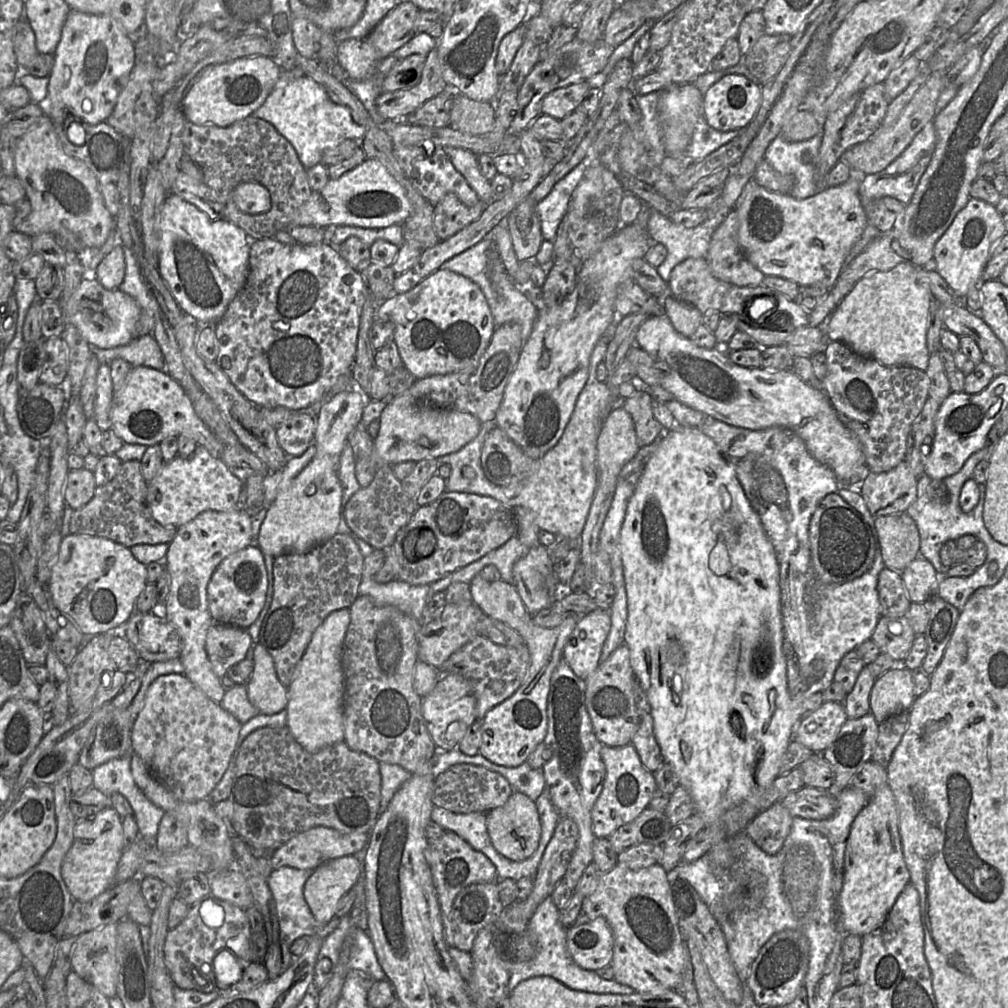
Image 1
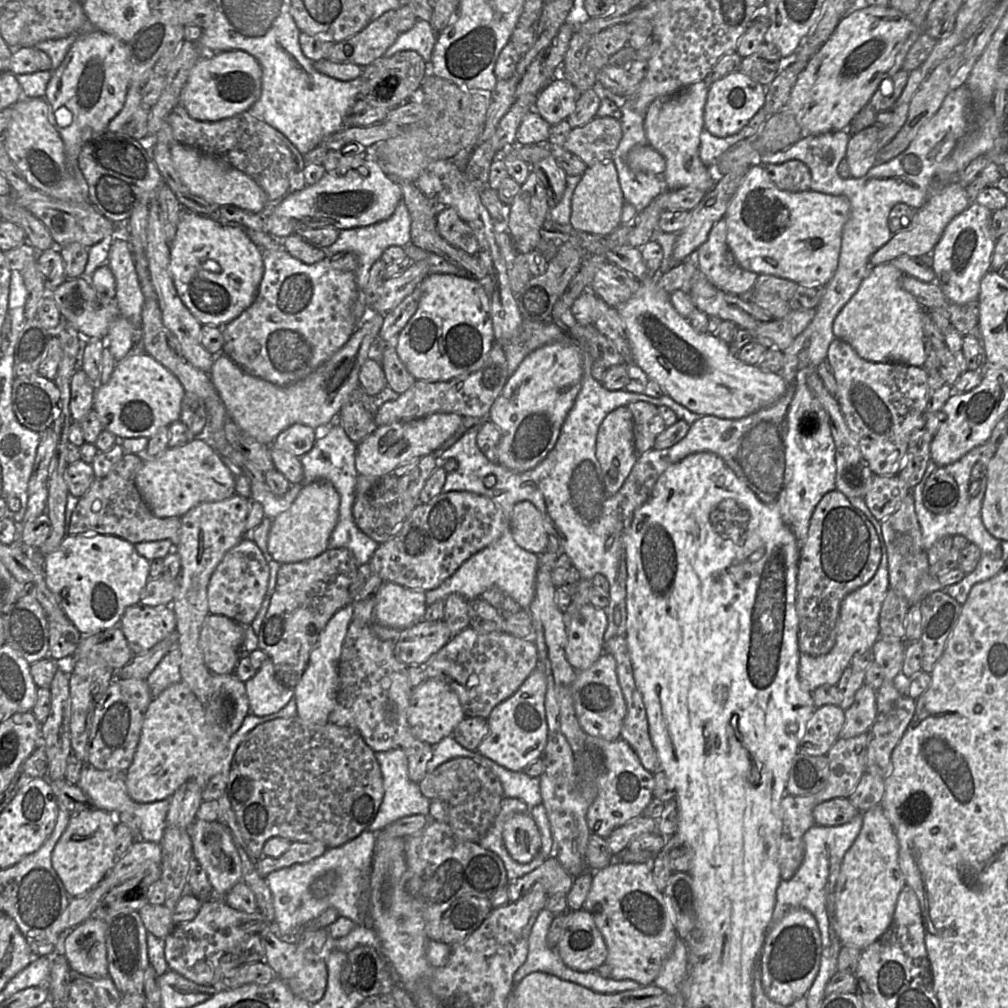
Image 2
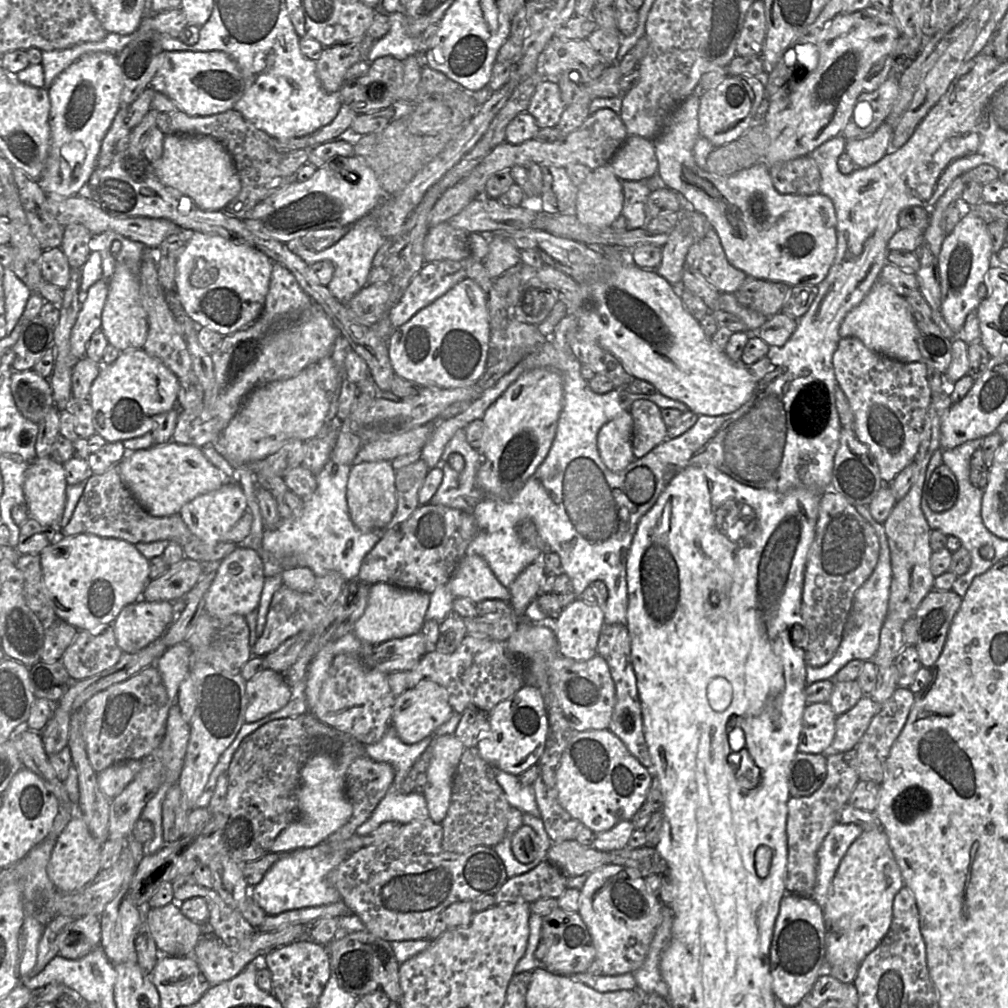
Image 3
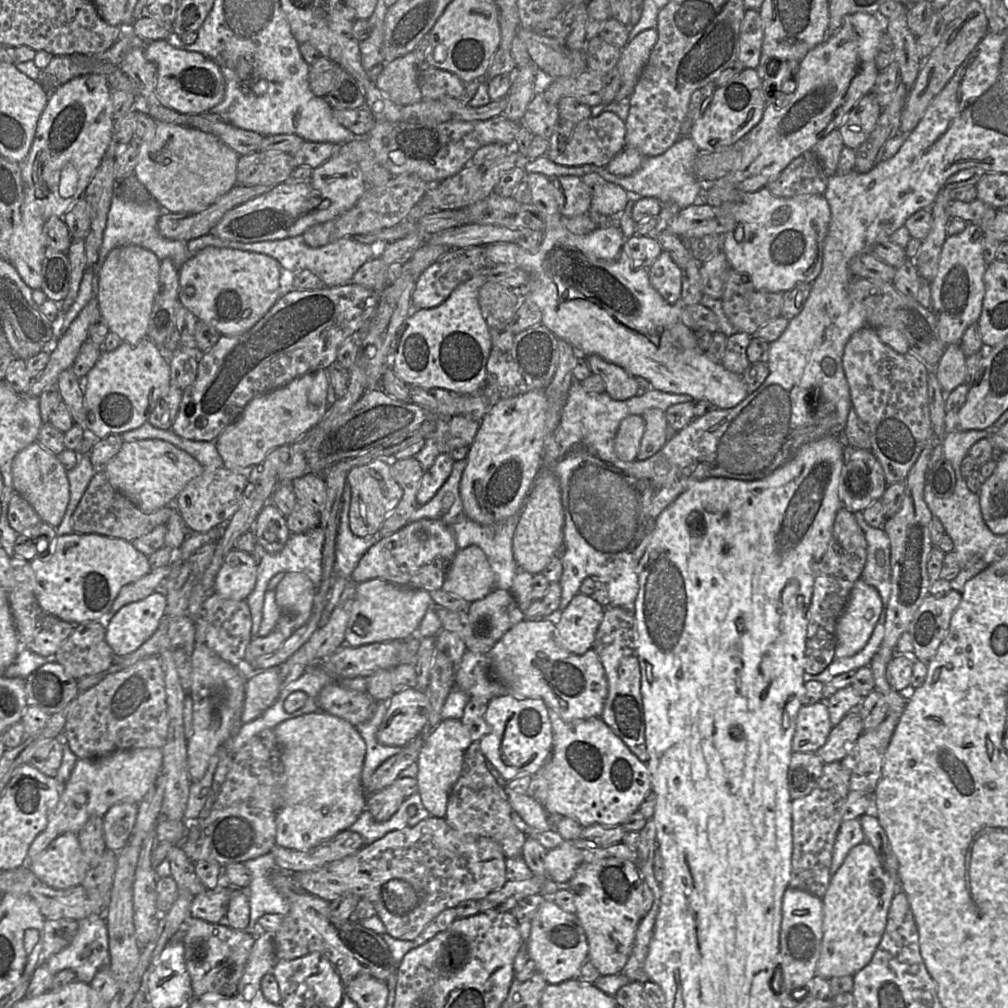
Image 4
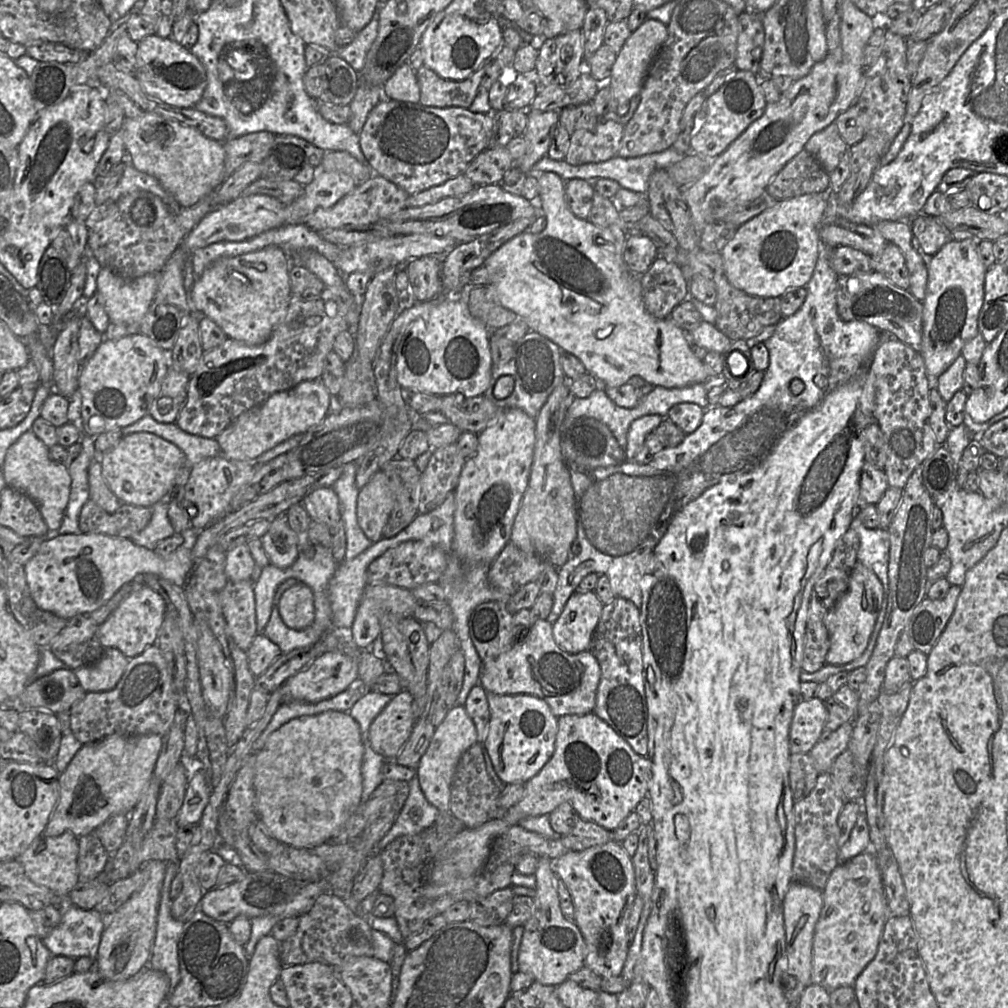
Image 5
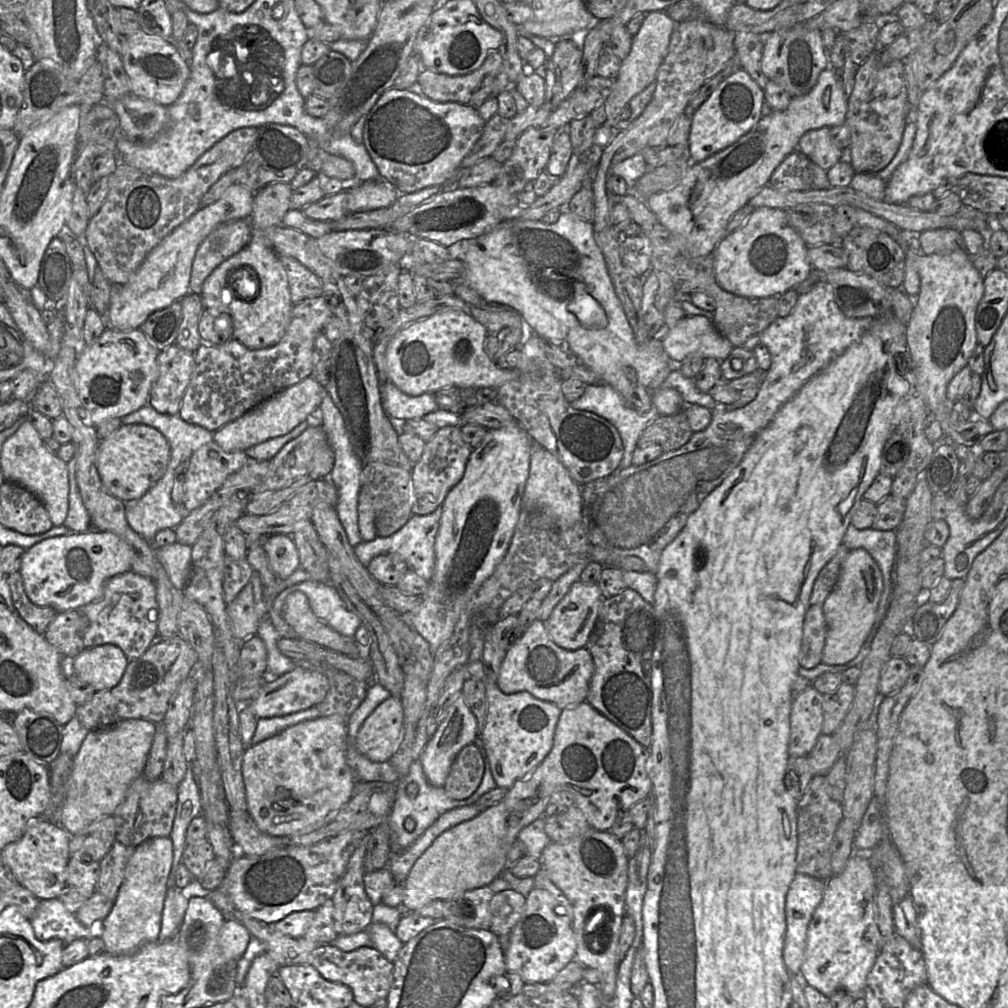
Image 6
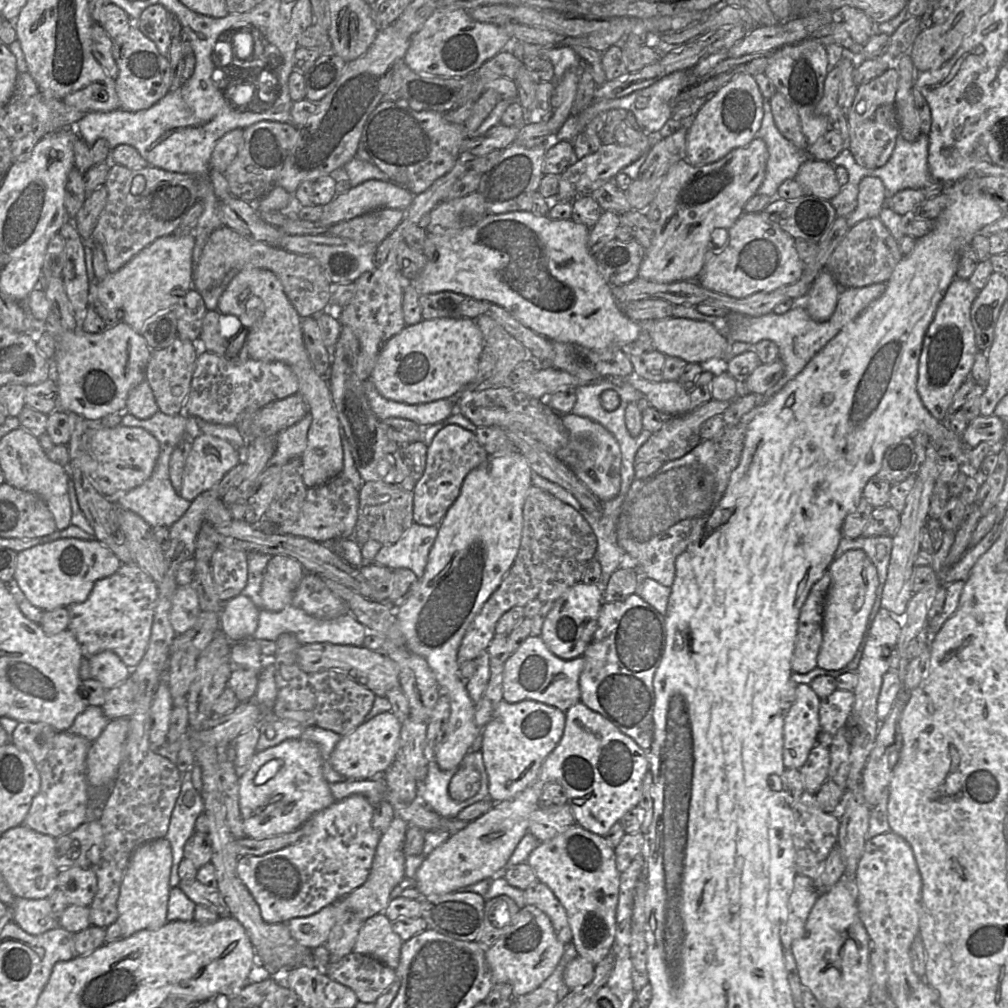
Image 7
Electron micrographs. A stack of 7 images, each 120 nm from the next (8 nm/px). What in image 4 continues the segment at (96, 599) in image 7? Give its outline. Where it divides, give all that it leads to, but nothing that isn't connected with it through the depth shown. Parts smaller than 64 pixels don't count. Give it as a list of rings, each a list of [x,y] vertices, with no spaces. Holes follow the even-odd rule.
[[[154,592],[121,607],[106,621],[105,639],[116,658],[135,652],[156,631],[166,608],[166,596]]]

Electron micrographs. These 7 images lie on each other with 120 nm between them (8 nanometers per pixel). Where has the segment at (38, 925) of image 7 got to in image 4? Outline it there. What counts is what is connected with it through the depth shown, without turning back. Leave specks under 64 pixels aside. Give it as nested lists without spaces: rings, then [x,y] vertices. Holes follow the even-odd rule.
[[[90,915],[78,922],[78,931],[72,942],[59,953],[51,956],[46,965],[54,976],[64,969],[76,973],[78,981],[91,984],[98,970],[110,965],[109,935],[104,915]]]

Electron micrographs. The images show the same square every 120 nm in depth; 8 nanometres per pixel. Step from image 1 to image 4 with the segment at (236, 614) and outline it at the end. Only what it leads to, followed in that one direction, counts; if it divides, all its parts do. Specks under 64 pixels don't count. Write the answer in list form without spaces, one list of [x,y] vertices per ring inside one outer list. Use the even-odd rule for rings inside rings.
[[[233,549],[216,576],[213,591],[226,599],[246,600],[256,585],[257,569],[251,554]]]

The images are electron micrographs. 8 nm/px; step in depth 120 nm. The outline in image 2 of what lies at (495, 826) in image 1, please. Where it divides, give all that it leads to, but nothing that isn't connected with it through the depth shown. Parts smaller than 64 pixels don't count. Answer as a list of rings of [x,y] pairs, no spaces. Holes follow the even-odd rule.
[[[529,812],[509,817],[503,826],[502,836],[510,856],[521,864],[531,862],[541,848],[540,832]]]

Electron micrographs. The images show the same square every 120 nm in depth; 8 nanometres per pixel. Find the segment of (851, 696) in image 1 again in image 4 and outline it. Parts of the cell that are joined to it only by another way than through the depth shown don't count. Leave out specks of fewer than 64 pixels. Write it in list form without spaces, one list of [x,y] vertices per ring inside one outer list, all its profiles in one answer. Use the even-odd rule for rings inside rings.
[[[860,708],[851,709],[839,724],[832,727],[826,743],[815,754],[824,764],[842,761],[863,733]]]

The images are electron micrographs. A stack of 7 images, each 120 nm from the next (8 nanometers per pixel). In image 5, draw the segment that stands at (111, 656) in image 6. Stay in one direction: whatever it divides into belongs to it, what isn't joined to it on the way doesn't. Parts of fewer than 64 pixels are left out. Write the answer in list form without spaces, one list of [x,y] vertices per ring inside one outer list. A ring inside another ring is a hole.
[[[106,648],[98,661],[73,672],[87,693],[104,692],[116,687],[128,662],[129,659],[118,649]]]

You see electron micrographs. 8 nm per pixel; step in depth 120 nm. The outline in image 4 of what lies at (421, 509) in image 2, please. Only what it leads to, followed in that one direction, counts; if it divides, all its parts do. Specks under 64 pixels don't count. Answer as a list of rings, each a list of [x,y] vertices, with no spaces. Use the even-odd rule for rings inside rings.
[[[420,519],[383,538],[363,555],[351,575],[351,582],[380,579],[399,587],[426,590],[442,589],[447,571],[458,552],[450,528],[440,520]]]

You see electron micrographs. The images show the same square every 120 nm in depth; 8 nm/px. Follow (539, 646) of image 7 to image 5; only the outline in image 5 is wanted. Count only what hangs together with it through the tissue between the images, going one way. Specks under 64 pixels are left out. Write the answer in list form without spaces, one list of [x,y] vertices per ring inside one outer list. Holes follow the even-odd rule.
[[[547,620],[534,623],[525,635],[497,658],[483,663],[479,684],[497,695],[527,694],[544,700],[552,713],[561,717],[593,712],[601,677],[597,659],[589,651],[570,654],[561,649]]]

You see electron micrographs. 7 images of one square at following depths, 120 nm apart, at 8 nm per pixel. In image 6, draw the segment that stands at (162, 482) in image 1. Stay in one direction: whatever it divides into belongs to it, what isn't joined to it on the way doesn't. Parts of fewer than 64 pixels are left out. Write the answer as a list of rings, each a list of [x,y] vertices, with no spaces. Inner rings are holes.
[[[144,424],[121,425],[99,441],[97,470],[105,490],[126,503],[141,498],[165,474],[171,448],[155,428]]]

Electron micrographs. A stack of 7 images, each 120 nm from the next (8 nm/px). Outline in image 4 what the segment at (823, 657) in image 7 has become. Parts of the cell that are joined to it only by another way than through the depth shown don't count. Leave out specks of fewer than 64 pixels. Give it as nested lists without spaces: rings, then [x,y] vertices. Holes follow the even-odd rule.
[[[858,579],[837,621],[835,658],[851,657],[862,650],[879,620],[882,600],[878,590]]]

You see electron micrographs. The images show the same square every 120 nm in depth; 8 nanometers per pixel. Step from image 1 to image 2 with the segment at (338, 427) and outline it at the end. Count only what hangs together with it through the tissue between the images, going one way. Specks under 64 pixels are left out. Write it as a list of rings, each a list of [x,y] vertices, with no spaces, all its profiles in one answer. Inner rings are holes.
[[[317,480],[304,486],[291,507],[271,521],[267,547],[271,557],[279,564],[296,563],[312,559],[328,549],[330,536],[339,516],[340,496],[333,485]]]

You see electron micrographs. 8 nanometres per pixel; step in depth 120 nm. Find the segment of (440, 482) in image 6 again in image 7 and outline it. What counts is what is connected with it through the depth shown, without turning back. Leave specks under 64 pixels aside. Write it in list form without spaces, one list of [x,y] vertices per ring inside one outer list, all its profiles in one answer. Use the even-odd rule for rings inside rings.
[[[447,425],[434,437],[427,448],[426,465],[413,492],[413,521],[425,526],[439,526],[450,506],[460,494],[466,475],[488,457],[474,433],[458,425]]]

